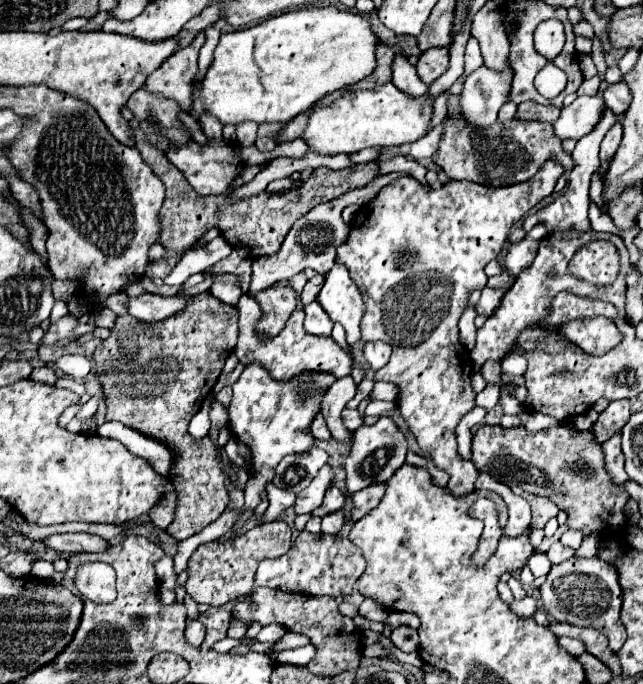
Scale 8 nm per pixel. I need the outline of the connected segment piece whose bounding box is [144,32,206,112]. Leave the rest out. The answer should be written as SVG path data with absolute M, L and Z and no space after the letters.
M200 32L188 48L164 60L164 64L148 76L144 84L148 92L160 98L170 98L188 112L188 108L192 108L192 82L198 70L198 50L204 46L204 40L206 36Z

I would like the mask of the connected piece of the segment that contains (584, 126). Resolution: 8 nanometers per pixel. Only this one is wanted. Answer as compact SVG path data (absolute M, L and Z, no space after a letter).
M578 96L570 106L562 108L560 118L554 124L554 132L560 140L586 136L596 128L596 120L600 120L600 112L604 112L606 104L600 96Z

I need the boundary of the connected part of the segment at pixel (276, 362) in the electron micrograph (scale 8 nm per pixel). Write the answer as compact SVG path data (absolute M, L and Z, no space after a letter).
M242 294L238 302L238 312L240 312L240 336L238 336L238 346L234 354L244 366L258 362L262 368L270 372L274 380L280 380L280 382L288 382L304 372L328 372L336 378L350 374L352 358L344 350L340 350L340 346L332 338L318 338L318 336L304 332L304 326L302 326L304 310L302 308L292 312L290 320L286 322L286 328L276 338L266 338L266 340L260 338L254 330L256 322L260 320L260 306L256 304L256 300L252 300L248 294Z

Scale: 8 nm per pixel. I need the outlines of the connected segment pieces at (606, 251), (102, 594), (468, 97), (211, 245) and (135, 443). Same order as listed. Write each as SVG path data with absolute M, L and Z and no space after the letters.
M598 240L590 242L576 252L570 262L570 272L590 284L606 286L616 280L620 268L620 258L610 242Z
M90 562L78 568L76 588L92 602L112 602L116 598L116 574L104 562Z
M508 64L504 72L490 70L488 66L480 66L474 70L464 84L460 106L464 120L474 126L490 126L496 122L498 110L508 102L508 94L512 88L514 70Z
M214 238L204 248L196 250L192 254L184 254L182 260L178 262L178 266L164 278L164 284L182 286L192 274L204 272L206 268L210 268L216 262L220 262L222 258L226 258L230 252L232 252L232 248L224 242L224 238Z
M104 422L98 428L98 434L104 438L114 438L122 442L134 456L148 460L148 464L152 464L152 468L156 468L156 472L160 472L164 478L168 476L174 456L166 444L160 444L150 436L144 436L132 428L126 428L120 422Z

